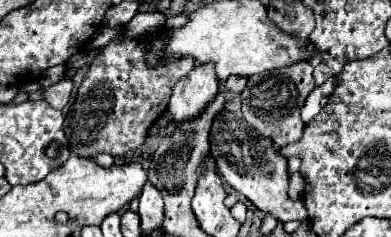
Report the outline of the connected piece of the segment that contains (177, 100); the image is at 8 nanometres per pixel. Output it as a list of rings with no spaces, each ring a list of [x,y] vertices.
[[[196,66],[182,82],[178,82],[178,86],[174,86],[168,112],[178,124],[196,120],[216,94],[218,78],[214,78],[214,70],[210,70],[210,66]]]

